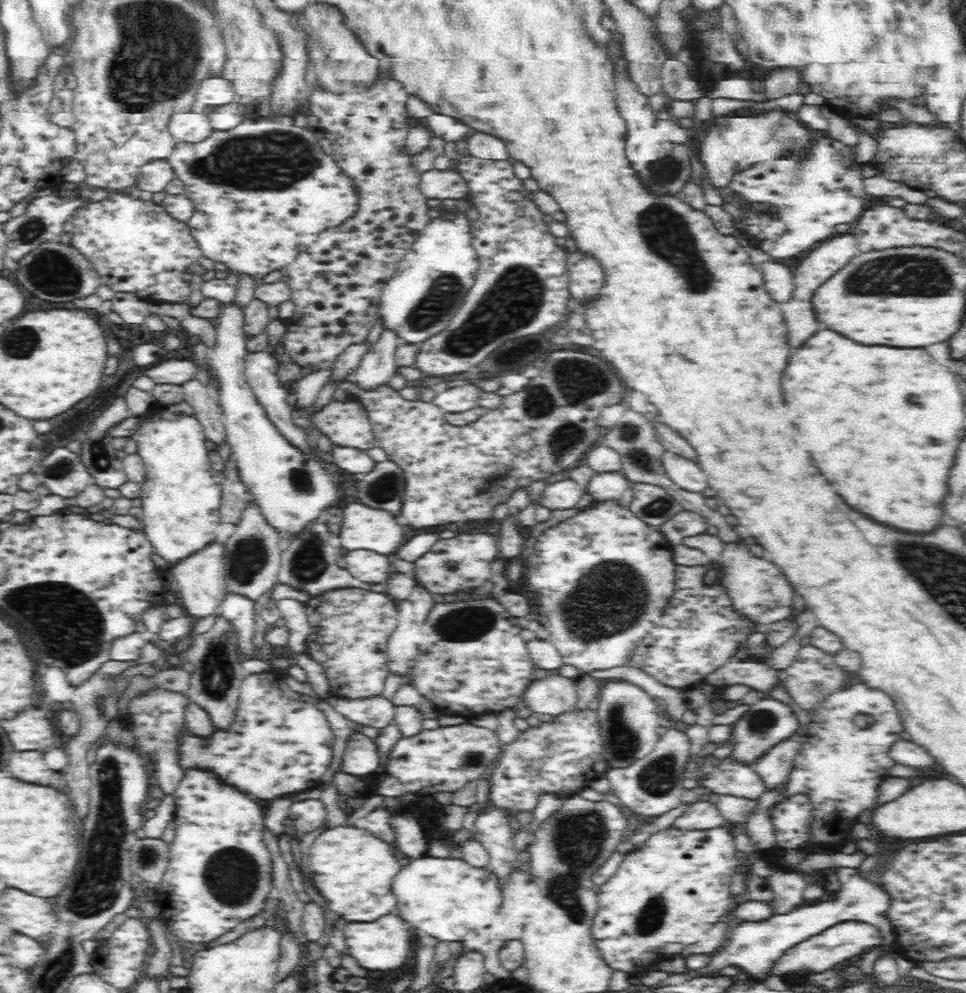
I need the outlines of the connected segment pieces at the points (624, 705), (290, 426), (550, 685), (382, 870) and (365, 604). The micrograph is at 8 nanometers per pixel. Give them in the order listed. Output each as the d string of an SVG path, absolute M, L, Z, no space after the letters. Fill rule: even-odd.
M620 680L609 682L599 691L600 700L597 713L600 719L600 730L603 738L603 756L607 768L623 768L636 764L654 750L658 740L658 719L663 714L659 701L644 694L639 686Z
M246 349L243 354L243 375L246 382L257 397L257 402L264 408L269 419L284 433L292 443L298 445L306 453L312 454L306 445L306 433L292 423L292 407L286 403L288 396L277 385L275 366L271 356L263 351Z
M548 676L532 681L523 693L522 701L534 712L542 714L562 712L564 708L572 708L577 702L574 687L574 679Z
M332 826L324 830L308 848L308 864L314 888L326 900L326 908L336 912L346 922L366 922L392 912L396 896L392 894L392 880L400 864L390 852L388 844L374 838L370 832L352 826Z
M362 588L330 590L306 601L308 620L312 624L307 636L307 654L324 665L333 694L365 697L382 692L390 672L386 664L386 638L397 622L394 606L394 600L386 594Z

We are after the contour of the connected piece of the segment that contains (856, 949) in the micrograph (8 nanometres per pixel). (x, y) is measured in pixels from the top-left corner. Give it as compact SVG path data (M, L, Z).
M853 920L842 922L842 924L836 924L836 926L832 926L832 928L828 928L828 930L824 930L820 934L815 934L790 947L775 962L774 968L776 970L772 974L782 976L788 971L801 969L802 967L814 969L814 971L819 973L824 969L840 964L843 960L854 956L854 954L861 953L865 948L877 947L882 942L884 942L882 930L875 926L866 924L865 922L854 922Z

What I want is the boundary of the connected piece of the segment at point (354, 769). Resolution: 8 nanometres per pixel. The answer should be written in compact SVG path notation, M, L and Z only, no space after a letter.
M352 732L344 748L343 771L359 776L374 773L380 764L378 746L374 741L362 732Z

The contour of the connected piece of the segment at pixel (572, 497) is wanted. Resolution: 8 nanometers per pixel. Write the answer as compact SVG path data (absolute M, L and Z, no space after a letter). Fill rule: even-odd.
M570 477L556 482L548 481L540 491L538 504L544 508L572 508L582 494L582 486Z

